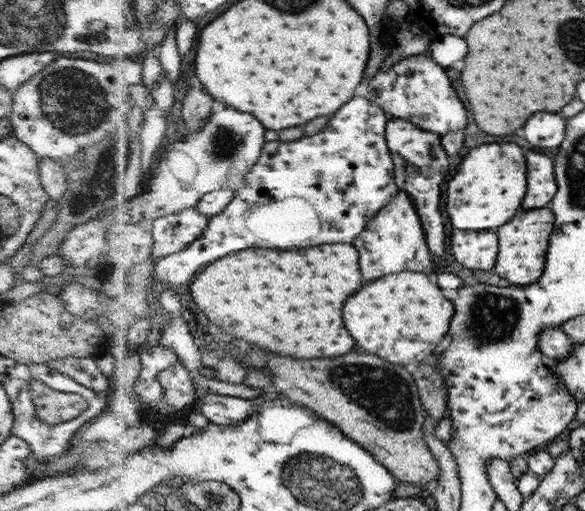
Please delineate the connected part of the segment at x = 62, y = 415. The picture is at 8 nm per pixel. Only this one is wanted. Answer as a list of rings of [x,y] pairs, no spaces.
[[[41,379],[32,380],[29,386],[35,416],[48,425],[65,425],[87,410],[86,398],[78,393],[52,389]]]

